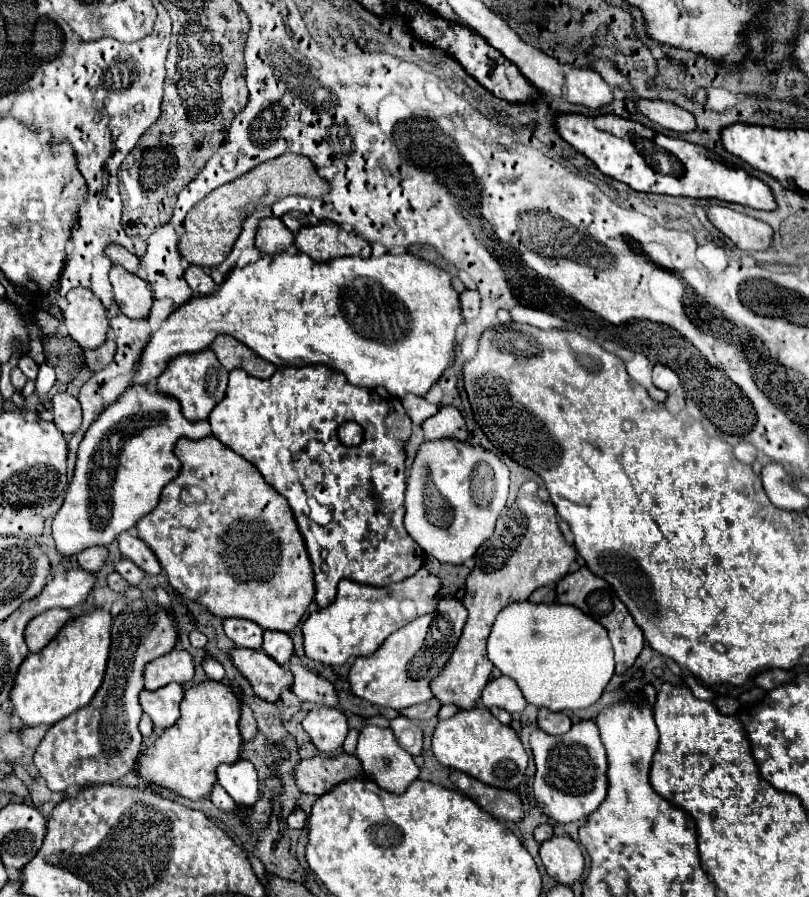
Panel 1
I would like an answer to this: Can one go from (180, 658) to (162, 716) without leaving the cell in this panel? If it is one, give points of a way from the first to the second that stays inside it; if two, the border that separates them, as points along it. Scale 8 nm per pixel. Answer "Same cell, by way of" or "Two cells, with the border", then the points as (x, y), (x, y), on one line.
Two cells, with the border (144, 689), (154, 692), (155, 690), (158, 690), (159, 688), (162, 688), (163, 686), (170, 684), (171, 682), (176, 682), (177, 684), (184, 685)

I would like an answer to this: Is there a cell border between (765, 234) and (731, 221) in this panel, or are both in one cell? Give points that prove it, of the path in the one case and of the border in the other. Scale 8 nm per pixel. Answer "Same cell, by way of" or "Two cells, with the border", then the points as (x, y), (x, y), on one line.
Same cell, by way of (735, 228)

